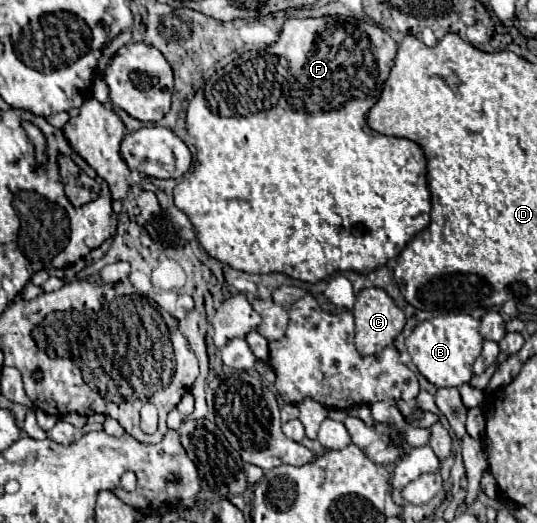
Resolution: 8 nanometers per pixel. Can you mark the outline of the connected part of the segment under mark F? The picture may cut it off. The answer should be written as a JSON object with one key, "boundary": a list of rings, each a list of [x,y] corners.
{"boundary":[[[318,17],[318,19],[288,19],[280,33],[280,39],[262,49],[248,51],[234,59],[224,69],[216,71],[200,91],[196,91],[194,99],[186,111],[186,129],[196,145],[196,163],[192,173],[174,187],[174,203],[180,211],[188,215],[192,225],[198,231],[198,239],[210,257],[230,265],[232,269],[244,273],[286,273],[288,277],[302,279],[308,283],[318,283],[330,277],[336,271],[356,271],[370,273],[390,259],[396,259],[402,249],[414,239],[416,233],[430,225],[430,189],[426,179],[426,157],[418,143],[410,139],[388,137],[376,133],[368,127],[366,115],[370,107],[382,95],[386,77],[394,65],[396,41],[388,35],[388,31],[378,25],[354,19],[354,17]]]}

